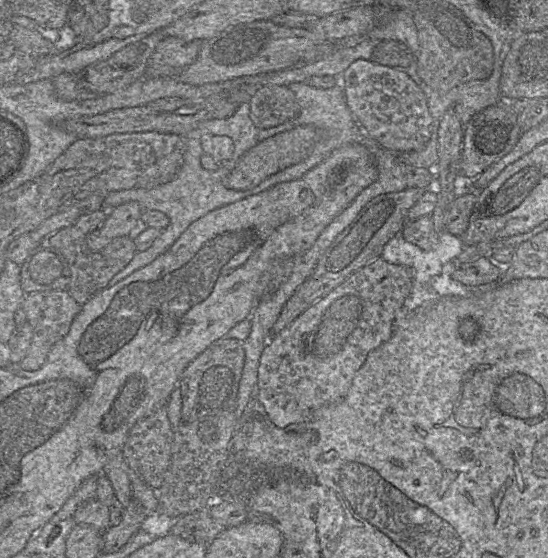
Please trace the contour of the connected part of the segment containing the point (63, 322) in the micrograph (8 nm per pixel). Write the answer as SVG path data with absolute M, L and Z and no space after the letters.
M51 290L26 295L22 308L33 331L30 348L18 366L26 371L36 371L46 362L51 348L69 332L72 322L80 312L82 305L78 304L68 290Z

